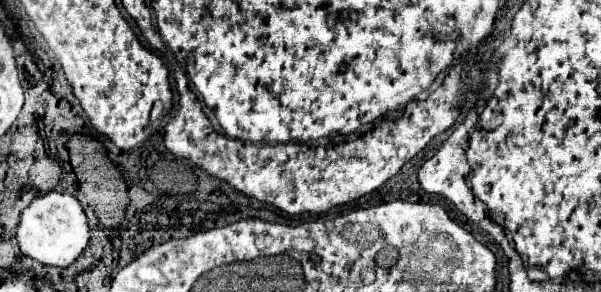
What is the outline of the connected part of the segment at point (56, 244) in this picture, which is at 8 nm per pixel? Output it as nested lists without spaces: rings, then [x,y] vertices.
[[[49,192],[45,196],[35,198],[21,212],[21,222],[17,228],[19,248],[23,254],[31,256],[33,260],[37,260],[45,266],[57,266],[57,268],[71,266],[81,256],[81,252],[87,248],[89,238],[91,238],[89,220],[87,220],[79,200],[71,194]]]

